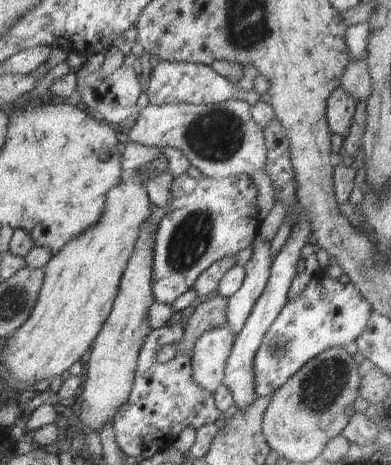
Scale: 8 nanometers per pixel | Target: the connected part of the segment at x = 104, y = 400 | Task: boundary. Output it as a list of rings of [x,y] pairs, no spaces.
[[[145,222],[141,227],[139,239],[135,243],[135,251],[123,271],[119,291],[113,303],[113,309],[107,321],[95,338],[86,364],[85,378],[81,397],[81,414],[79,419],[83,425],[84,433],[99,432],[104,425],[113,419],[119,407],[127,401],[139,350],[143,347],[145,339],[152,332],[149,326],[149,307],[153,305],[154,297],[151,293],[151,277],[153,275],[153,247],[155,247],[155,233],[157,225]]]

